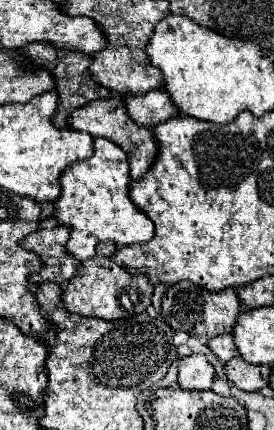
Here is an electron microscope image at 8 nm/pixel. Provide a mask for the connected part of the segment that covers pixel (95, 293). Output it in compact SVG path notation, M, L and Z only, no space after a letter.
M57 226L49 230L35 230L29 236L25 236L19 244L25 250L35 252L41 258L41 270L37 274L31 274L29 280L39 282L55 282L61 286L61 302L71 314L79 316L95 316L103 320L121 320L129 318L133 314L145 312L145 308L151 304L153 286L145 276L133 276L125 272L123 268L117 268L117 264L111 258L105 256L93 256L85 262L73 260L65 252L65 242L69 240L69 228Z

